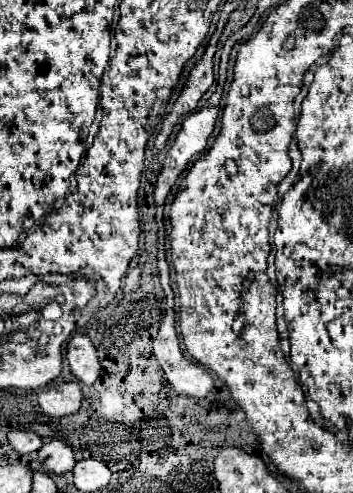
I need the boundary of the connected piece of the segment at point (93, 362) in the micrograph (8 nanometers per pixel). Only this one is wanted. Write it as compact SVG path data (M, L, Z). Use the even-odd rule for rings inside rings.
M86 334L72 336L66 346L66 358L78 382L90 386L98 380L102 366L100 366L100 360L98 360L98 354L90 336Z

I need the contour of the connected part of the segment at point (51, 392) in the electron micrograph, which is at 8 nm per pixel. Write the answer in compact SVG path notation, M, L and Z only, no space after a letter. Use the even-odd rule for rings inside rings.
M64 382L60 386L46 388L38 394L42 412L50 418L64 418L76 414L82 406L82 390L78 382Z

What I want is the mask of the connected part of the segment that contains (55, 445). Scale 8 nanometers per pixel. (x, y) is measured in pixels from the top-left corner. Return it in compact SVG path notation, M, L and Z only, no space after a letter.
M50 440L38 450L38 460L42 464L42 470L50 474L64 474L70 472L76 464L74 450L70 444L60 440Z

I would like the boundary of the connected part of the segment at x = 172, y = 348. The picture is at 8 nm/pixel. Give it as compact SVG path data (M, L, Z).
M166 320L154 338L154 356L158 358L166 380L176 392L188 390L210 394L214 390L214 378L202 366L194 366L188 358L184 358L174 324L176 320Z

